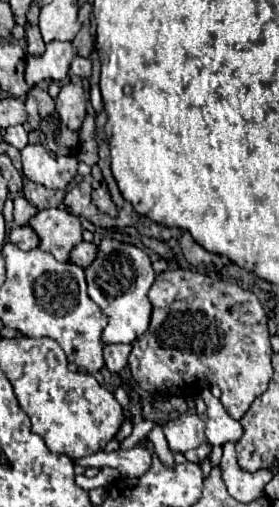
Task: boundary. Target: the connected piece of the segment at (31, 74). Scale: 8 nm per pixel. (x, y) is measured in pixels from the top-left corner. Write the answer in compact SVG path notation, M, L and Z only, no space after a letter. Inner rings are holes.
M50 42L42 56L30 56L26 62L26 82L36 86L42 80L64 80L74 58L72 42Z

